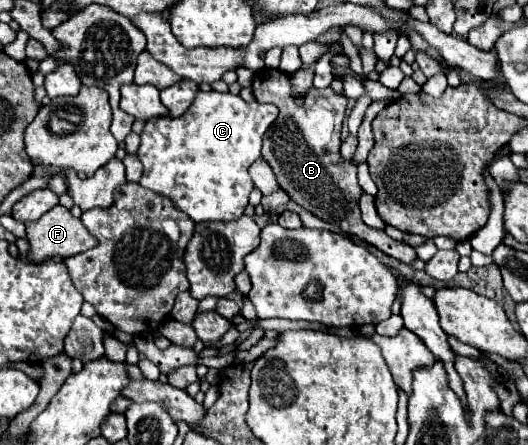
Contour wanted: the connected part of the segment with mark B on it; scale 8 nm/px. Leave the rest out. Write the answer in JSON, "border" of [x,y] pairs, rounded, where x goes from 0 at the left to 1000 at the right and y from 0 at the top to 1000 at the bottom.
{"border":[[[528,155],[483,160],[475,200],[491,231],[517,231],[528,240],[525,272],[506,290],[498,308],[494,353],[517,375],[532,425],[540,425],[559,456],[566,456],[604,492],[642,506],[653,524],[669,524],[680,537],[710,551],[725,569],[771,596],[782,596],[782,587],[790,587],[790,569],[778,551],[741,537],[729,519],[710,519],[710,510],[695,510],[684,492],[684,420],[676,411],[676,375],[669,362],[650,362],[642,348],[646,276],[653,263],[657,218],[650,209],[634,209],[627,196],[589,196],[574,213],[570,231],[559,231],[551,178]]]}

